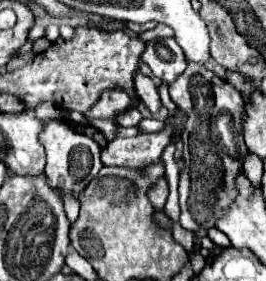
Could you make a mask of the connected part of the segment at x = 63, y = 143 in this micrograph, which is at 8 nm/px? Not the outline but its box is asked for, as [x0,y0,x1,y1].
[40,119,102,195]

